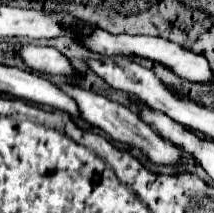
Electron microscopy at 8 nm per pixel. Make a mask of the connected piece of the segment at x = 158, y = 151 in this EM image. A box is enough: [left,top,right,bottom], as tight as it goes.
[57,84,183,164]

